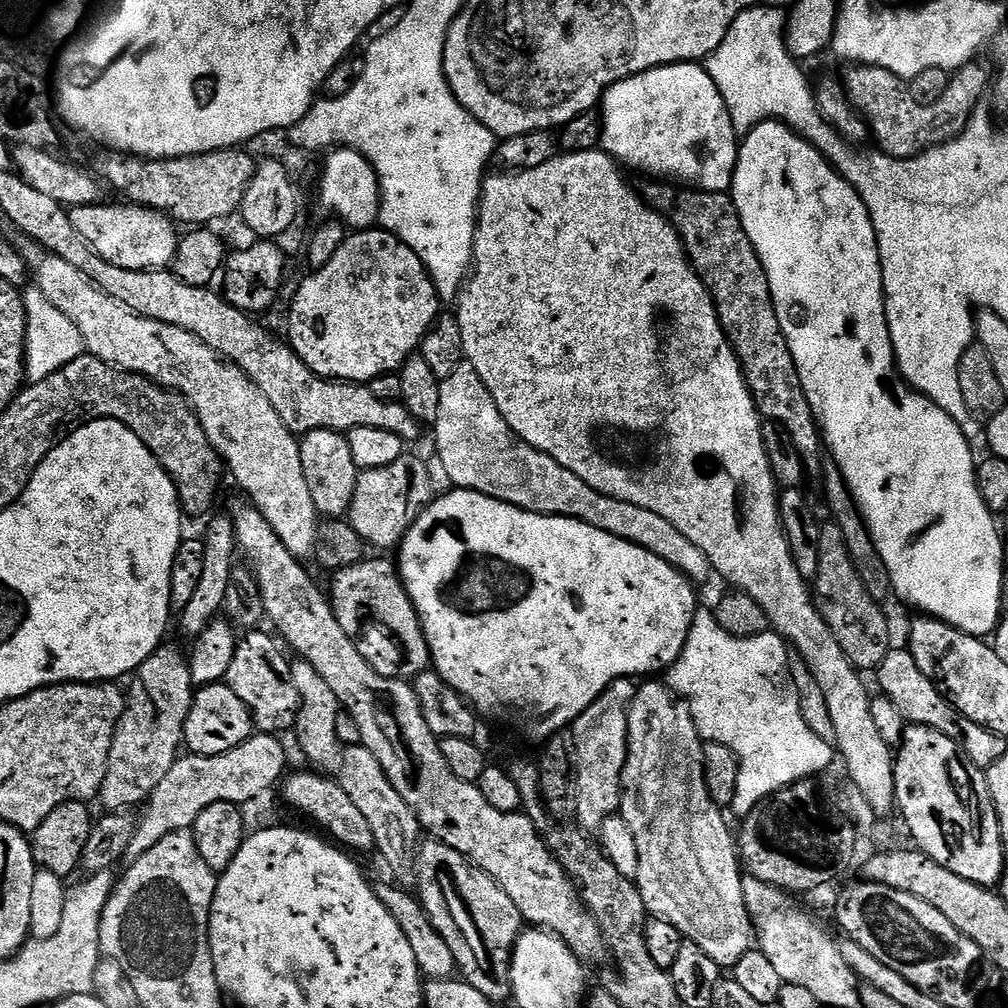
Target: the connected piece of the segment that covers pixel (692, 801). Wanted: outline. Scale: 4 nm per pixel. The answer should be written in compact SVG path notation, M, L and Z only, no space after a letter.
M644 682L637 687L632 704L628 707L628 757L622 774L622 782L620 783L621 794L618 809L619 816L625 820L626 826L634 834L634 843L637 846L637 874L634 883L642 894L642 902L649 917L662 922L670 922L670 926L674 926L679 930L680 935L684 937L687 943L702 946L702 950L706 950L706 954L710 954L710 958L714 958L714 962L720 965L721 969L731 970L736 967L738 958L742 958L742 954L753 951L754 948L754 929L752 919L748 917L746 902L744 901L744 881L742 879L742 865L738 855L738 844L734 839L733 829L731 832L728 829L727 822L724 821L725 813L712 801L710 792L706 790L706 778L704 777L705 741L701 740L698 730L694 726L694 718L690 718L688 701L681 700L668 687L667 683L648 683L652 682Z

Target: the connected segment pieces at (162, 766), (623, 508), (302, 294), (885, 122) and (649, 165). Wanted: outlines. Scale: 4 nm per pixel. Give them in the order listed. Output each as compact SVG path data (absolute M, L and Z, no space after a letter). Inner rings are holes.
M165 643L156 649L146 662L142 662L131 677L132 689L127 689L124 702L124 713L116 727L114 742L110 746L110 758L106 766L106 778L100 787L99 803L105 804L108 812L123 812L139 809L152 795L153 790L170 774L170 766L174 766L182 752L184 727L190 714L194 685L191 680L189 657L180 653L174 645Z
M460 363L449 377L440 382L440 393L442 403L438 406L438 418L434 425L434 431L436 431L434 452L442 458L442 463L450 474L452 485L492 496L496 500L513 504L527 512L537 512L543 516L569 516L590 526L598 526L598 530L606 530L606 534L614 534L626 542L634 542L650 550L650 554L658 554L658 558L670 562L670 566L677 568L693 582L699 582L713 575L712 564L706 558L706 554L698 550L698 546L694 546L690 538L678 534L678 530L674 530L674 526L670 526L666 518L658 518L658 514L650 510L642 510L642 506L634 506L630 502L610 498L594 490L594 486L586 486L586 482L582 482L578 474L566 470L566 466L558 466L554 458L542 454L542 450L534 450L534 446L518 438L518 434L510 430L506 418L502 418L498 406L494 406L494 398L490 390L486 390L482 378L478 378L478 370L474 370L472 364Z
M379 226L356 230L345 235L342 246L338 246L338 251L334 253L334 258L330 258L330 262L326 262L326 266L317 268L308 275L312 276L306 277L301 282L300 289L297 290L296 297L292 300L292 309L288 312L288 336L286 335L286 340L292 345L298 358L302 358L302 362L306 362L306 366L310 366L310 370L315 376L325 376L327 380L367 382L387 372L396 372L405 364L409 356L421 347L421 340L431 331L442 312L440 309L442 301L436 292L436 283L430 278L430 274L418 258L418 254L414 254L414 250L410 250L410 246L406 246L406 242L402 242L397 236L384 231Z
M980 62L965 64L949 79L946 94L938 98L934 106L918 106L908 93L908 86L899 76L890 74L890 70L856 66L851 69L848 80L843 81L844 90L852 107L859 110L868 121L871 139L891 159L896 162L908 162L919 152L935 150L942 144L964 133L968 119L981 107L980 99L985 99L990 88L990 72Z
M699 63L668 64L664 68L651 68L637 76L620 80L614 87L604 93L602 101L602 123L604 132L600 135L603 151L621 165L633 164L640 172L649 172L649 177L659 178L664 182L675 182L677 185L694 188L701 192L728 192L732 187L732 175L736 169L736 153L738 151L738 137L734 126L730 122L730 114L722 102L722 94L718 94L718 86L710 78L707 67Z

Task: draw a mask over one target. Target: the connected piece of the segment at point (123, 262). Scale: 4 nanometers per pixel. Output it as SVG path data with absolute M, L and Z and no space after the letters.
M97 202L71 209L70 223L74 230L78 230L78 238L82 238L82 242L86 242L86 246L90 246L90 250L94 250L98 258L110 262L110 266L122 266L122 270L143 272L171 269L180 246L177 225L172 217L165 216L163 212L155 212L153 208L141 208L127 202L121 205L106 206L104 202Z

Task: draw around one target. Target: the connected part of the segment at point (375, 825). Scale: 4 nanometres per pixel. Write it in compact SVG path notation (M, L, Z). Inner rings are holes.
M353 744L353 748L345 747L340 753L338 779L342 790L346 790L346 795L358 805L359 812L366 817L366 823L374 834L375 851L380 852L381 858L394 871L411 873L414 868L414 849L422 836L418 818L414 810L406 806L406 798L402 798L402 794L394 790L390 778L386 778L378 758L374 758L374 754L370 754L370 750L363 744Z

